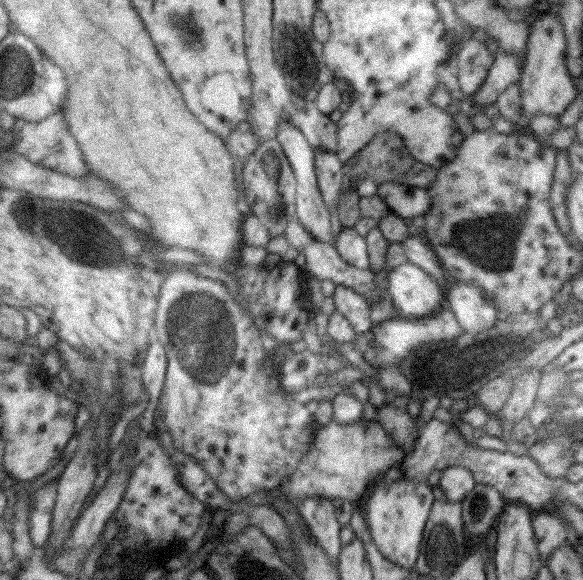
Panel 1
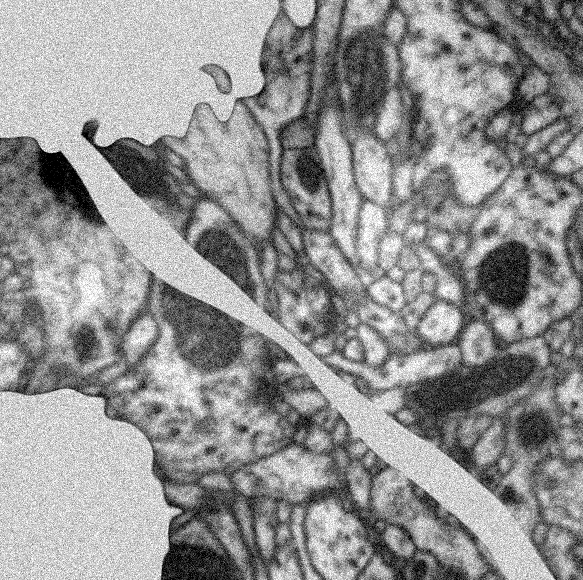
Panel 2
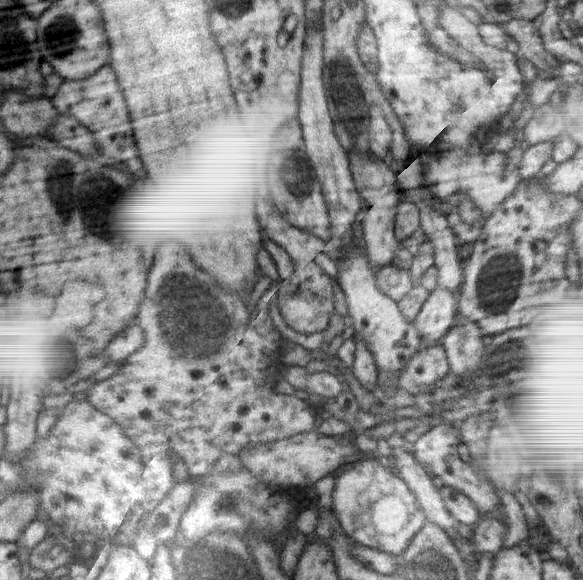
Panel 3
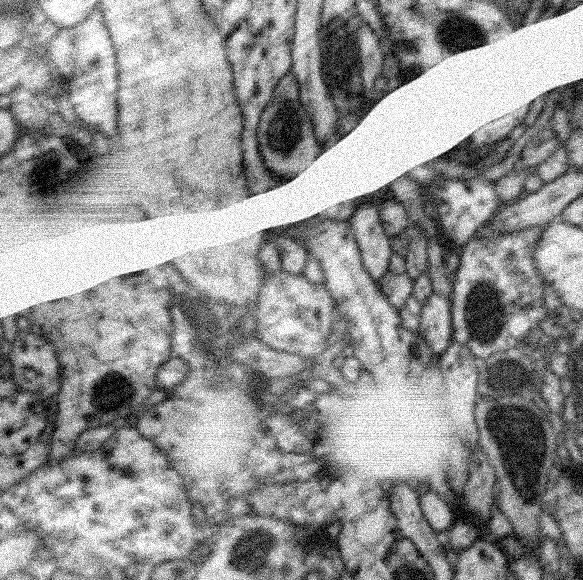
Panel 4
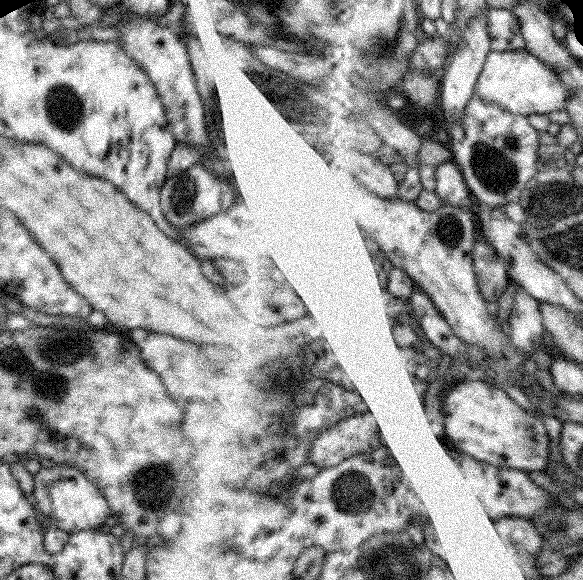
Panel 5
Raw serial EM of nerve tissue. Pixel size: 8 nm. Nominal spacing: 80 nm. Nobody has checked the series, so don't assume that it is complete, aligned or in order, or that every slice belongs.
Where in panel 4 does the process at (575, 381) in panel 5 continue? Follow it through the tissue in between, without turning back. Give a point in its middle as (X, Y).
(439, 516)

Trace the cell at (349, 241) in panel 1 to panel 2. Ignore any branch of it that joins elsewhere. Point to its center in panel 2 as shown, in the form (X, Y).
(386, 293)

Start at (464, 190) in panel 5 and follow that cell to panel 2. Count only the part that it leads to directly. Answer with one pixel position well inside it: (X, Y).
(443, 324)

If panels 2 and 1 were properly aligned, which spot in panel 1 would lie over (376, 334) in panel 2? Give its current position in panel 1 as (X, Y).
(355, 302)

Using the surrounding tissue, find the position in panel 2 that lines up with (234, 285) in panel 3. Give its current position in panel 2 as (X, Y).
(260, 260)

